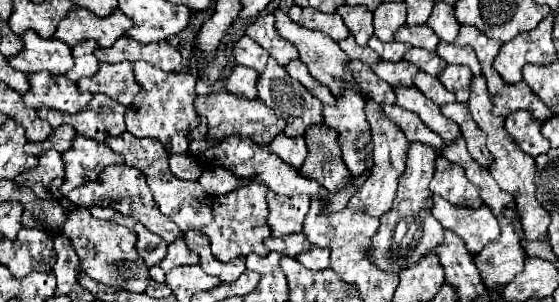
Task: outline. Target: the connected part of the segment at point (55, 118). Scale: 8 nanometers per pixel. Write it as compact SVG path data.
M95 94L93 102L81 114L61 114L57 110L37 110L39 118L47 120L53 128L69 124L77 130L77 134L105 142L111 136L119 136L125 132L125 112L127 108L113 98L105 98L105 94Z

